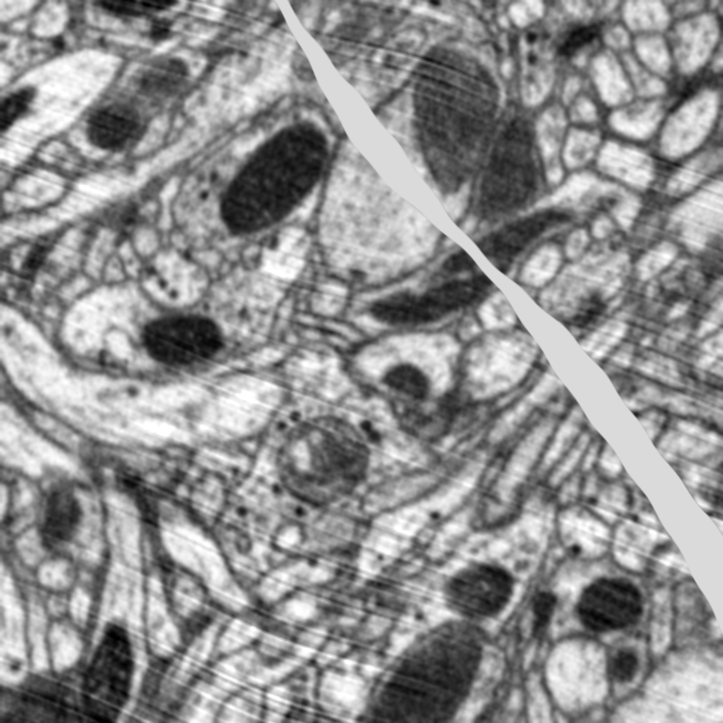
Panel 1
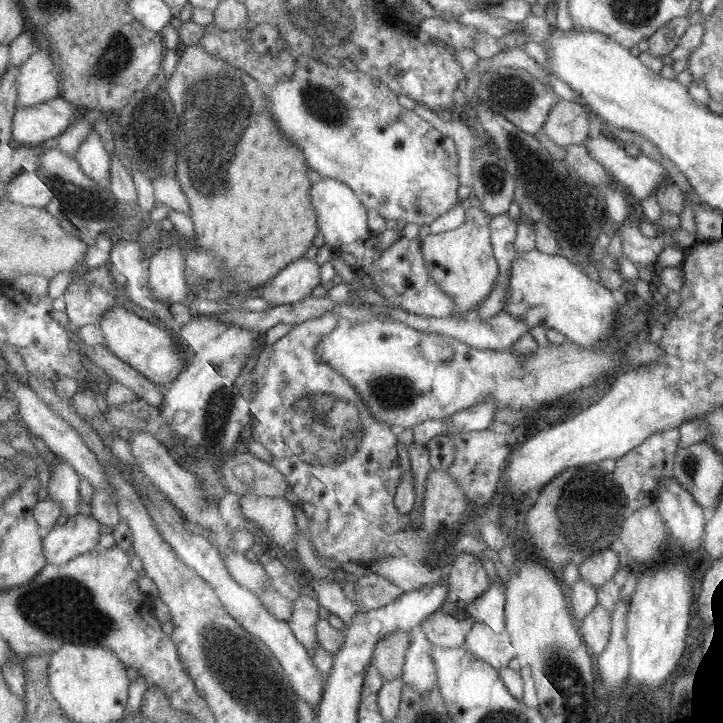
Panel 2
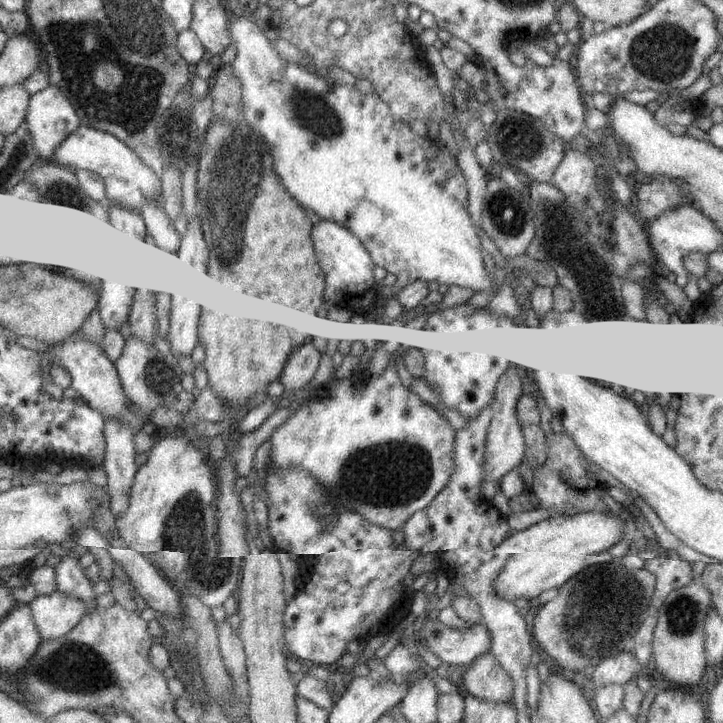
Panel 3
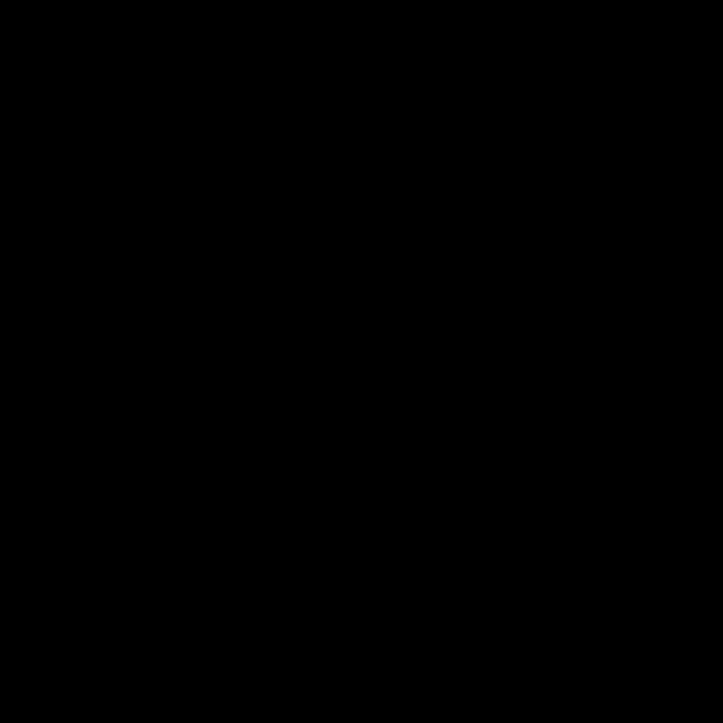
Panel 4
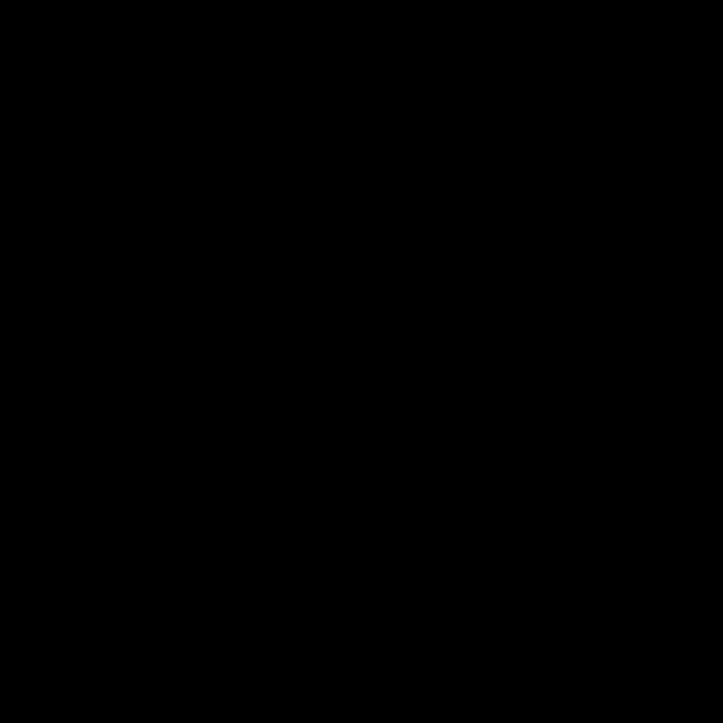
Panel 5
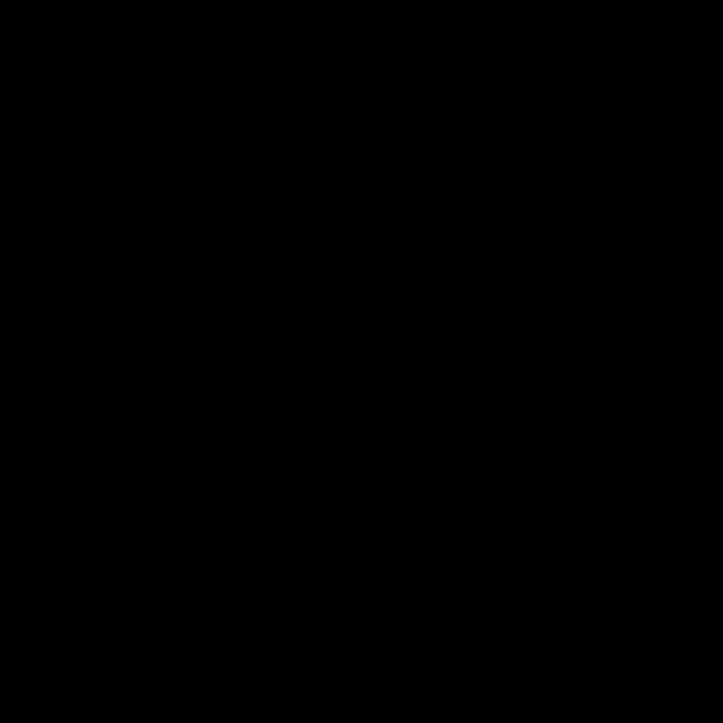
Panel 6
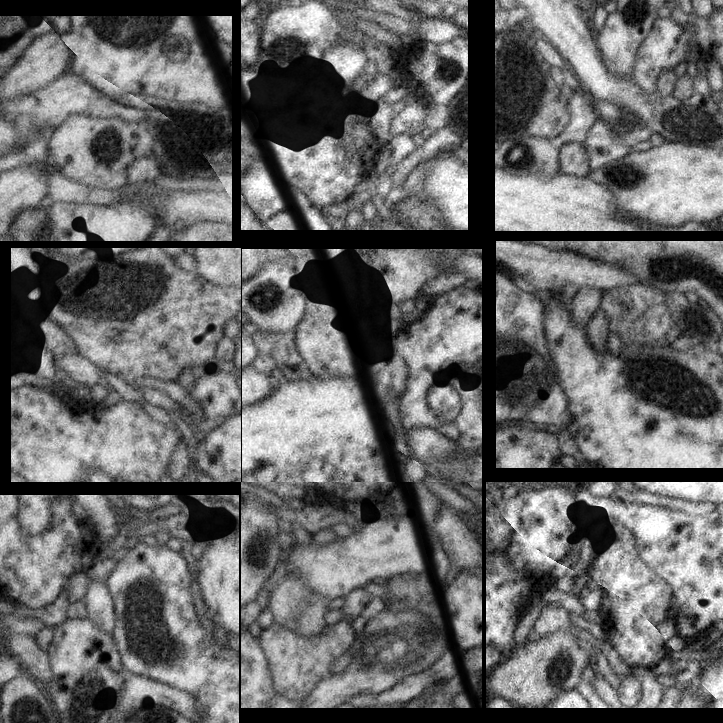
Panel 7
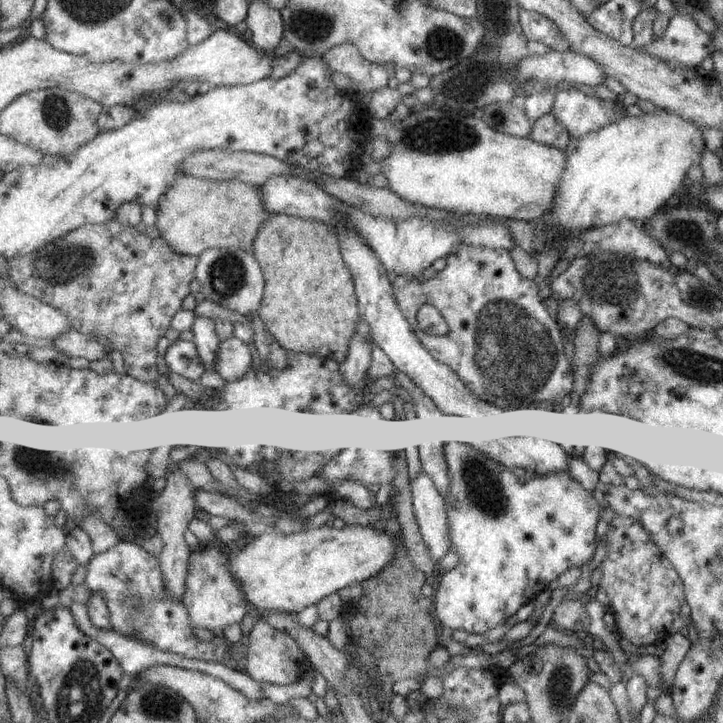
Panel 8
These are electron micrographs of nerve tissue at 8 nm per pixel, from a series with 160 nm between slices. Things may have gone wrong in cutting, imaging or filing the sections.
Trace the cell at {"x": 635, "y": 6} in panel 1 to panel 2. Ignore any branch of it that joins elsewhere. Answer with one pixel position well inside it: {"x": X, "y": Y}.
{"x": 2, "y": 18}

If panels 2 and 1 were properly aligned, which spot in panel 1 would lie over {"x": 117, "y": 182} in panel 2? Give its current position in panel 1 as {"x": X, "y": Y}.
{"x": 547, "y": 189}

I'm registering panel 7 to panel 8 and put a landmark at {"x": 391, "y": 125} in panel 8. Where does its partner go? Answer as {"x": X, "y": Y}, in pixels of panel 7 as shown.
{"x": 384, "y": 152}

